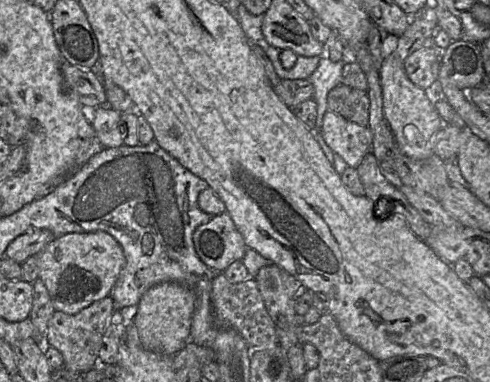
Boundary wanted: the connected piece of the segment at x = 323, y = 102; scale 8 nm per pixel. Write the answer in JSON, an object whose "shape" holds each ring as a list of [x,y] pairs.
{"shape":[[[325,55],[320,57],[317,68],[308,78],[314,87],[313,99],[317,104],[315,129],[318,131],[320,131],[322,125],[323,115],[328,109],[328,93],[341,83],[344,62],[333,62]]]}

